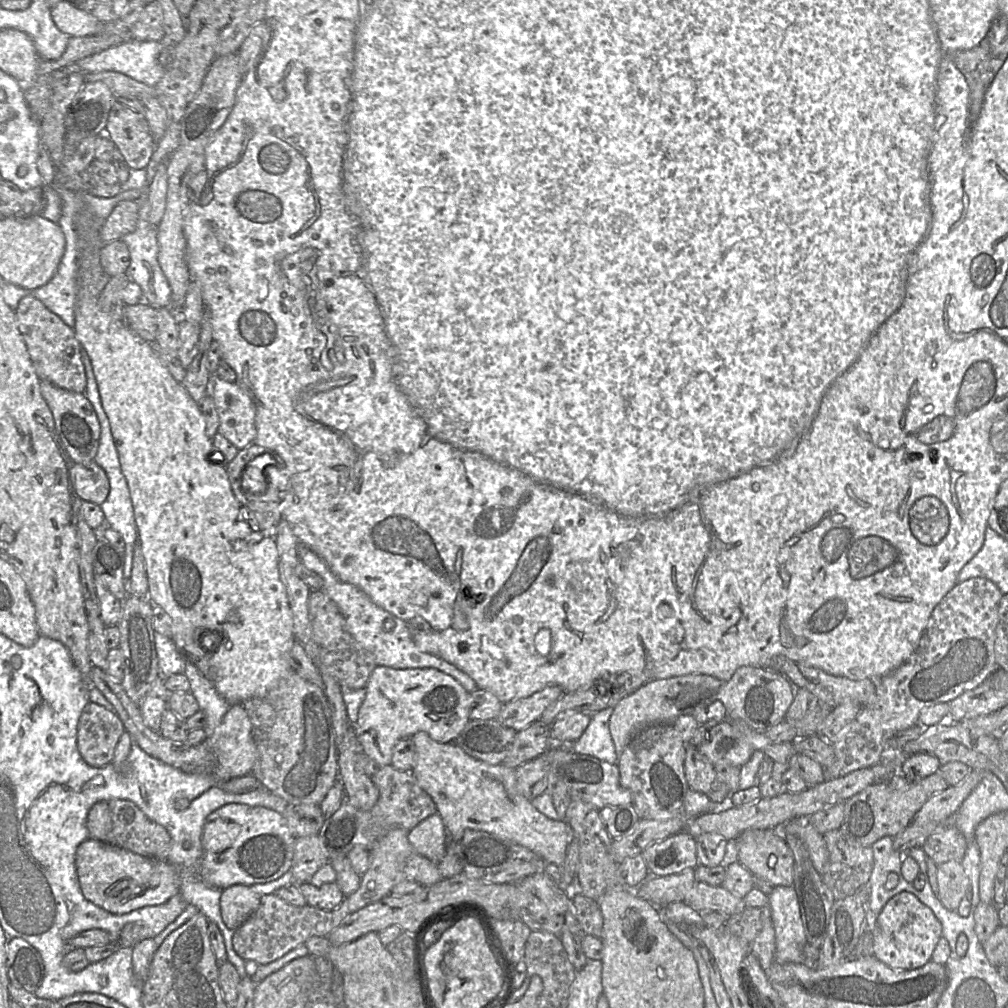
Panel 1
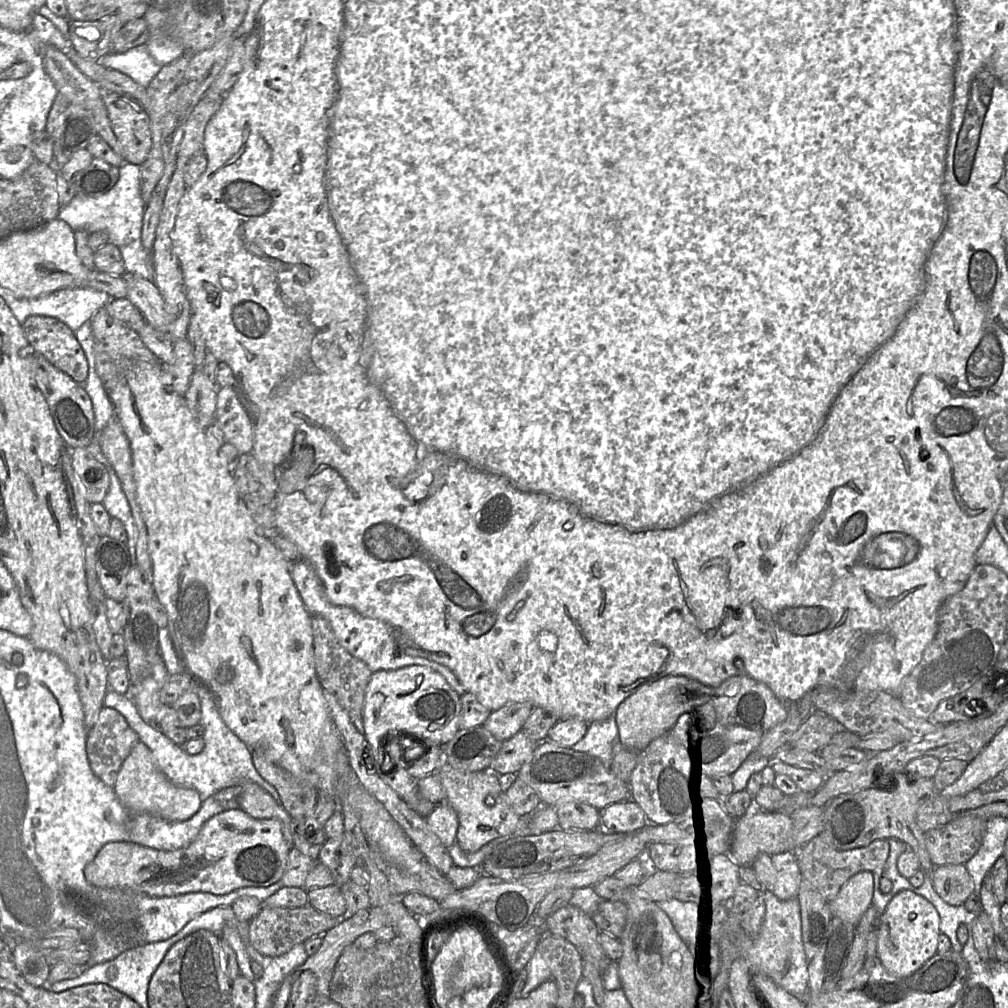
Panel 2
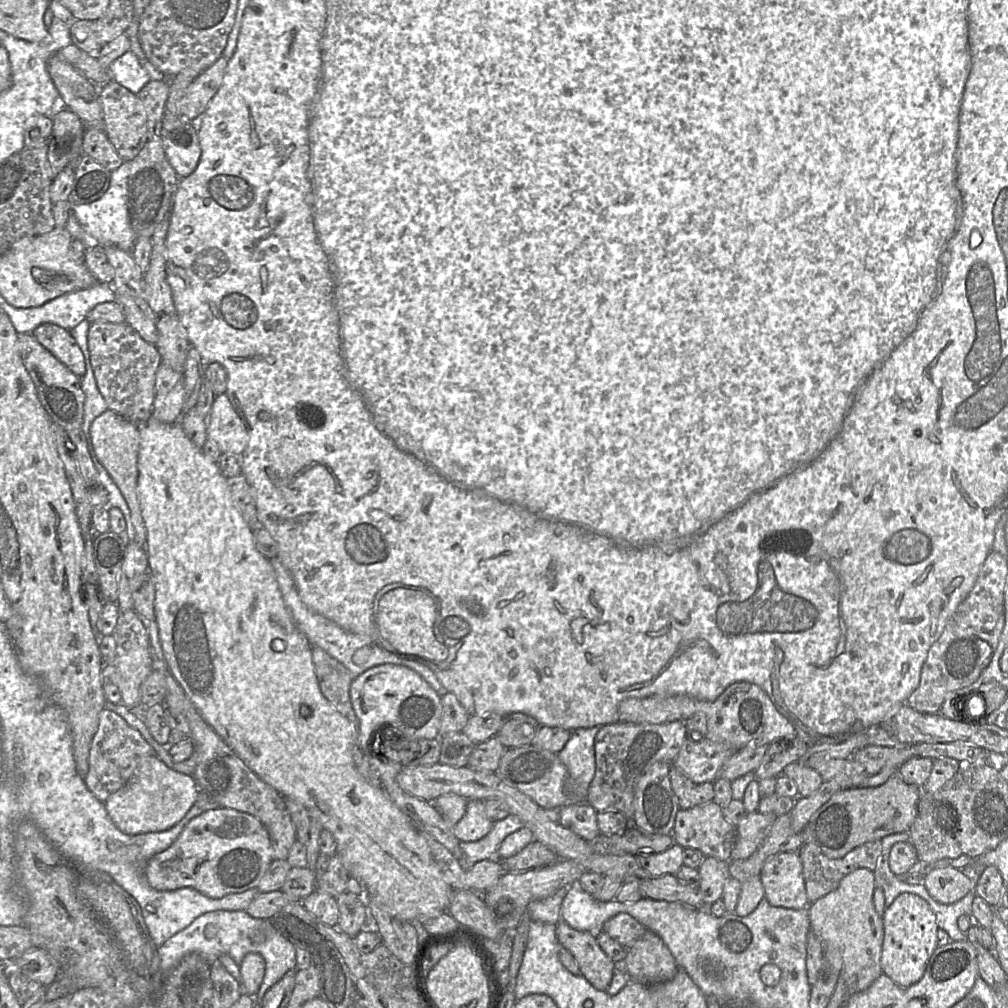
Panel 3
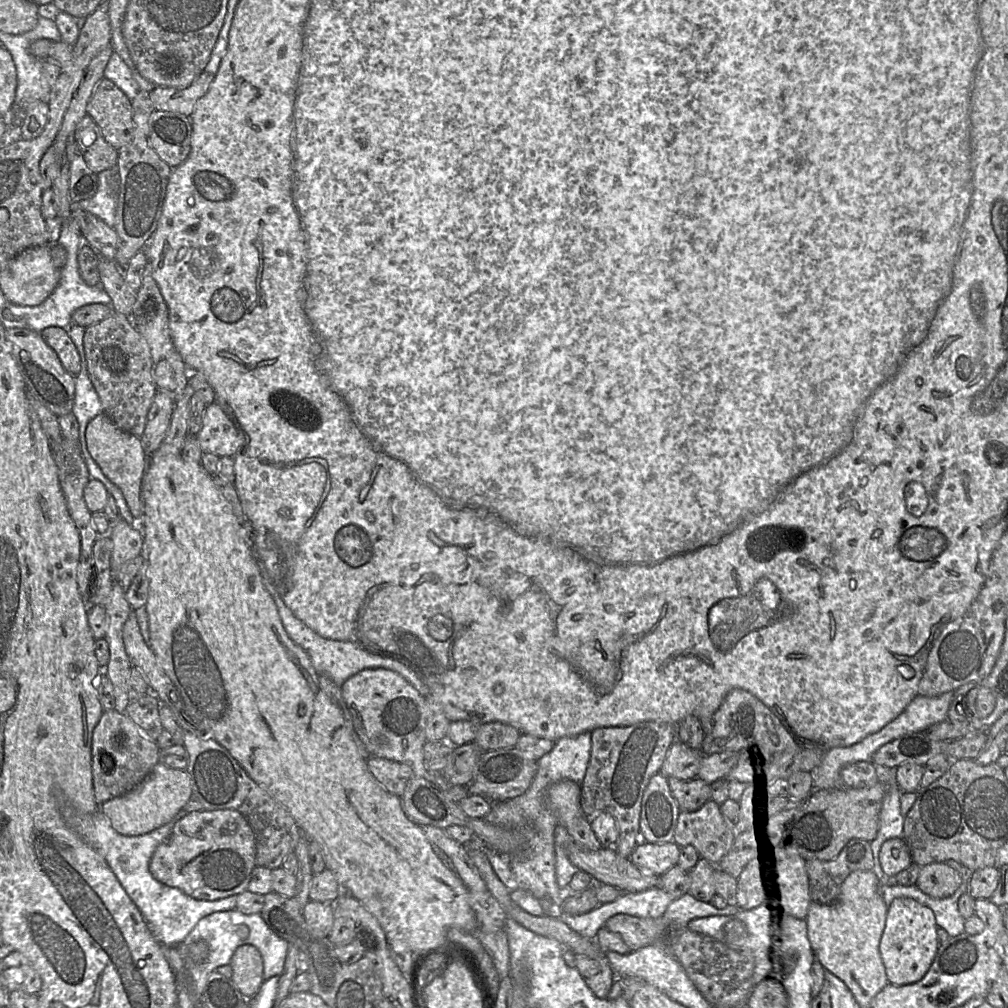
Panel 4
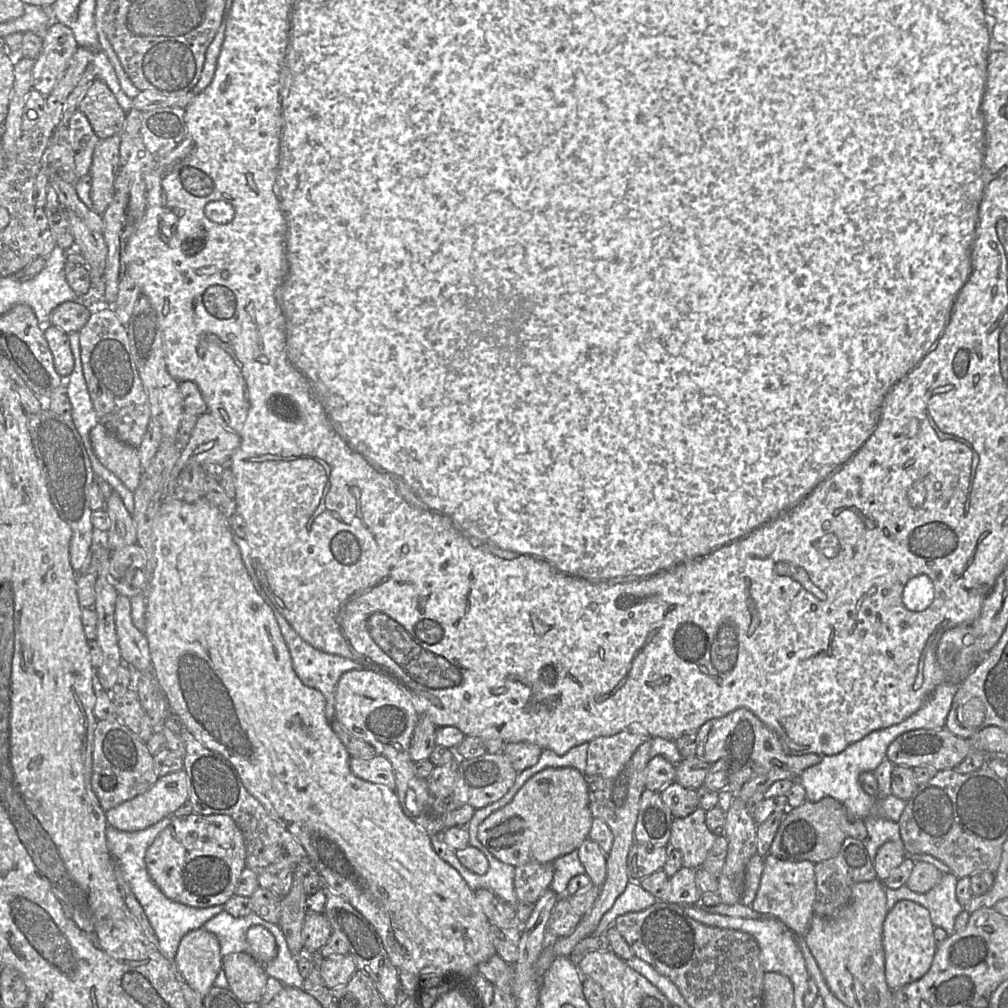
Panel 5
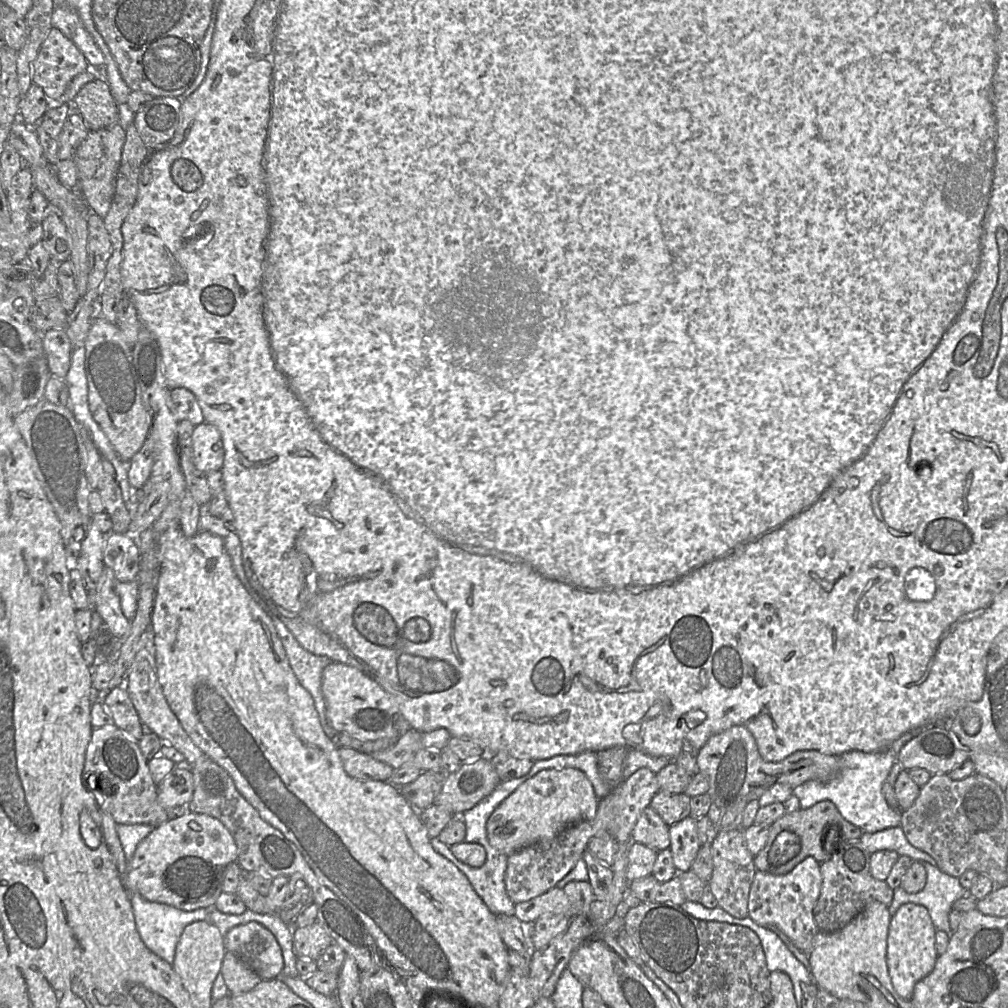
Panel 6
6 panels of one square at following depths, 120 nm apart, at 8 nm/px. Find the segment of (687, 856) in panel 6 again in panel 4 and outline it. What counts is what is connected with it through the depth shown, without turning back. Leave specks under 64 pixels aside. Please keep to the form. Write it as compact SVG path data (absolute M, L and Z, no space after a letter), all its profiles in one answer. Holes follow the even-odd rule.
M710 799L695 812L680 812L672 841L679 847L693 846L701 858L717 865L732 847L736 833L726 824L720 806Z

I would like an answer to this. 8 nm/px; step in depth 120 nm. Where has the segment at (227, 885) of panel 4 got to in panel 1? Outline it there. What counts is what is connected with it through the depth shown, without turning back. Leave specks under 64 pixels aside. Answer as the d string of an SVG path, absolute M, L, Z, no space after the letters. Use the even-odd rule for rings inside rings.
M244 804L225 805L206 818L201 840L203 855L197 874L203 882L221 890L233 885L249 886L277 880L291 869L296 839L283 815L274 810ZM87 839L77 847L75 866L85 899L113 914L160 905L180 892L181 871L178 866L99 840Z

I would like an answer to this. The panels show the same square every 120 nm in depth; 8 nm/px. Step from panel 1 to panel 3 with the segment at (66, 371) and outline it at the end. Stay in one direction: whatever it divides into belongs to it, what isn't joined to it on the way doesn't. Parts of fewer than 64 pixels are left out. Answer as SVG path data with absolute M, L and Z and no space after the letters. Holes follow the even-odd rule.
M44 323L31 334L76 376L81 378L85 374L83 353L68 330L56 324Z

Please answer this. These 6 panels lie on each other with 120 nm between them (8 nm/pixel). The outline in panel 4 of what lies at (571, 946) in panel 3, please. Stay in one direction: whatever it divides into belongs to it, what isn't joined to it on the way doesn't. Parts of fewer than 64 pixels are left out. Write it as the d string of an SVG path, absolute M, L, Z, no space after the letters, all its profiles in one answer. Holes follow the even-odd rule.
M576 954L575 958L576 969L589 989L596 997L607 999L613 981L617 978L607 958L595 960L581 954Z

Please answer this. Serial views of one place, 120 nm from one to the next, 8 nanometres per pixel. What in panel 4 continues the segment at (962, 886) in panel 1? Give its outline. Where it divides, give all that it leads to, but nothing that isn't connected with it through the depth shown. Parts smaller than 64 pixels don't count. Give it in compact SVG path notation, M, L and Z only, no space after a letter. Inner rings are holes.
M944 862L930 863L920 867L916 886L933 898L951 896L961 885L961 875Z

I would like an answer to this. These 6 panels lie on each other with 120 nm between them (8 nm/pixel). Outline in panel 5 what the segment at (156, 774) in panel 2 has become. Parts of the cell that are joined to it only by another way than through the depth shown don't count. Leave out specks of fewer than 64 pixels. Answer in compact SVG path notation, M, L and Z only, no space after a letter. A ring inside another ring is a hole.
M182 769L159 777L148 791L106 811L105 815L109 826L120 831L135 832L144 830L161 821L185 804L188 799L188 777Z

